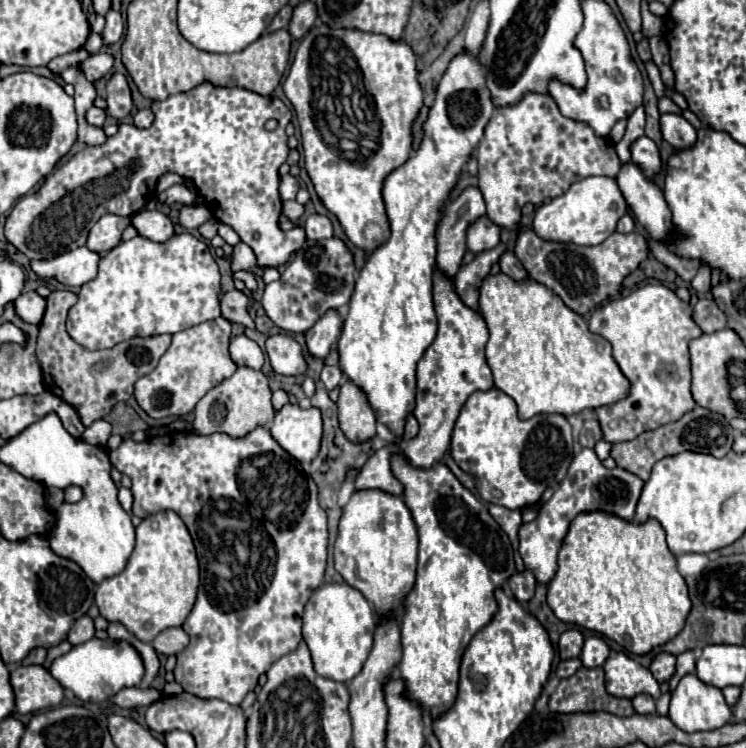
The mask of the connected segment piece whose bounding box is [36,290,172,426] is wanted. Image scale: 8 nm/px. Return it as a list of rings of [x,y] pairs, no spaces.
[[[54,290],[48,296],[46,314],[40,322],[36,358],[40,360],[44,372],[44,388],[68,404],[72,404],[84,426],[90,426],[94,420],[104,418],[112,412],[118,402],[124,402],[134,392],[134,382],[156,368],[160,356],[168,350],[172,336],[150,336],[150,338],[130,338],[114,348],[90,352],[88,348],[80,346],[70,338],[66,332],[66,314],[68,308],[76,304],[76,294],[70,290]]]

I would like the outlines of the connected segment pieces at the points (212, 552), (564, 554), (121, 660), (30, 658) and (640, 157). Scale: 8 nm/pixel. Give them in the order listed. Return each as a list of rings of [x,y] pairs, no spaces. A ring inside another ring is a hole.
[[[256,428],[246,438],[232,438],[228,434],[210,434],[210,436],[196,436],[194,432],[170,432],[166,436],[152,436],[144,442],[134,442],[132,438],[122,440],[122,444],[116,450],[110,450],[110,462],[114,468],[118,468],[122,474],[130,476],[132,480],[132,494],[134,494],[134,506],[132,514],[146,518],[150,514],[156,514],[158,510],[174,510],[182,522],[186,524],[196,552],[200,560],[200,588],[198,588],[198,600],[190,612],[190,616],[184,622],[184,630],[190,636],[190,644],[178,654],[178,662],[174,668],[176,682],[190,694],[198,698],[220,698],[230,704],[240,704],[248,692],[252,692],[258,686],[258,678],[268,672],[268,668],[282,658],[284,654],[290,654],[296,650],[296,646],[302,642],[302,612],[304,606],[314,592],[322,584],[326,558],[328,558],[328,530],[326,530],[326,512],[318,504],[318,490],[316,482],[312,478],[304,476],[300,464],[296,458],[292,458],[266,428]]]
[[[600,510],[580,512],[570,522],[568,534],[558,552],[558,570],[548,582],[546,598],[552,612],[562,622],[600,632],[634,654],[646,654],[674,638],[684,628],[684,620],[692,606],[686,582],[676,568],[676,556],[666,546],[662,526],[654,518],[636,524]]]
[[[92,638],[88,642],[72,646],[68,654],[58,656],[52,660],[50,674],[68,690],[72,690],[80,700],[90,700],[90,702],[100,702],[108,700],[122,688],[138,686],[144,678],[144,662],[136,648],[124,640],[100,640]]]
[[[34,648],[34,650],[22,660],[22,664],[44,664],[44,662],[46,662],[46,654],[48,654],[46,648]]]
[[[640,136],[636,142],[632,142],[632,162],[638,164],[652,178],[662,164],[658,146],[648,136]]]

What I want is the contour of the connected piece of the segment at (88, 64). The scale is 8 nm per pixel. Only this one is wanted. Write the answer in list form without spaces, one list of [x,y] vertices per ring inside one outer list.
[[[98,52],[98,54],[90,54],[82,64],[80,64],[80,70],[84,72],[86,80],[90,82],[96,82],[100,80],[102,76],[110,74],[114,66],[114,56],[110,52]]]

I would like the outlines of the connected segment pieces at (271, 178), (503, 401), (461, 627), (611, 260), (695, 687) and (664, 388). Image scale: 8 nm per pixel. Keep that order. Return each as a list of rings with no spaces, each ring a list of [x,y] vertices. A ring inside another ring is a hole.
[[[204,82],[188,92],[174,94],[162,102],[156,102],[156,118],[150,128],[140,130],[136,126],[120,124],[116,136],[110,136],[102,146],[88,146],[74,154],[66,164],[58,166],[56,172],[46,176],[44,184],[30,196],[24,196],[16,202],[10,216],[6,218],[4,234],[10,244],[14,244],[22,254],[30,260],[52,260],[64,252],[76,250],[86,244],[90,228],[100,220],[100,216],[112,212],[118,216],[130,216],[146,206],[150,196],[154,196],[154,188],[158,178],[164,172],[176,172],[184,178],[190,178],[198,188],[200,196],[212,214],[232,226],[242,242],[246,242],[258,260],[260,268],[280,268],[290,256],[300,250],[306,242],[306,234],[302,226],[294,226],[284,232],[278,226],[280,218],[280,166],[288,158],[288,136],[286,124],[292,114],[286,104],[276,96],[260,96],[246,88],[220,88]],[[274,118],[278,120],[276,130],[266,130],[264,124]]]
[[[498,388],[474,392],[460,410],[452,432],[452,458],[476,478],[486,502],[518,510],[534,504],[548,488],[556,488],[574,458],[572,426],[562,414],[538,414],[528,420],[516,416],[516,404]]]
[[[392,458],[392,472],[404,484],[404,502],[410,508],[418,526],[418,570],[416,584],[404,602],[404,614],[400,622],[402,634],[402,662],[400,678],[406,682],[408,696],[430,712],[432,718],[446,712],[458,690],[458,670],[462,654],[472,636],[482,630],[498,610],[494,600],[494,588],[502,586],[514,572],[514,550],[506,532],[488,514],[484,502],[480,502],[470,490],[466,490],[458,478],[440,464],[440,468],[418,470],[404,458]]]
[[[520,226],[514,254],[532,280],[548,286],[576,314],[586,314],[604,300],[620,294],[622,280],[648,258],[648,246],[640,232],[614,232],[598,246],[576,246],[566,242],[544,242],[544,238],[540,238],[532,226]]]
[[[690,672],[672,692],[668,716],[684,732],[716,730],[730,720],[730,708],[720,688],[700,682],[696,672]]]
[[[646,284],[630,296],[598,306],[592,312],[590,330],[612,344],[614,360],[630,380],[628,396],[614,402],[612,410],[606,410],[606,406],[594,410],[604,440],[614,444],[632,440],[648,430],[680,420],[696,406],[690,392],[692,374],[688,342],[698,338],[702,330],[692,320],[690,304],[682,302],[670,288],[664,284]]]

